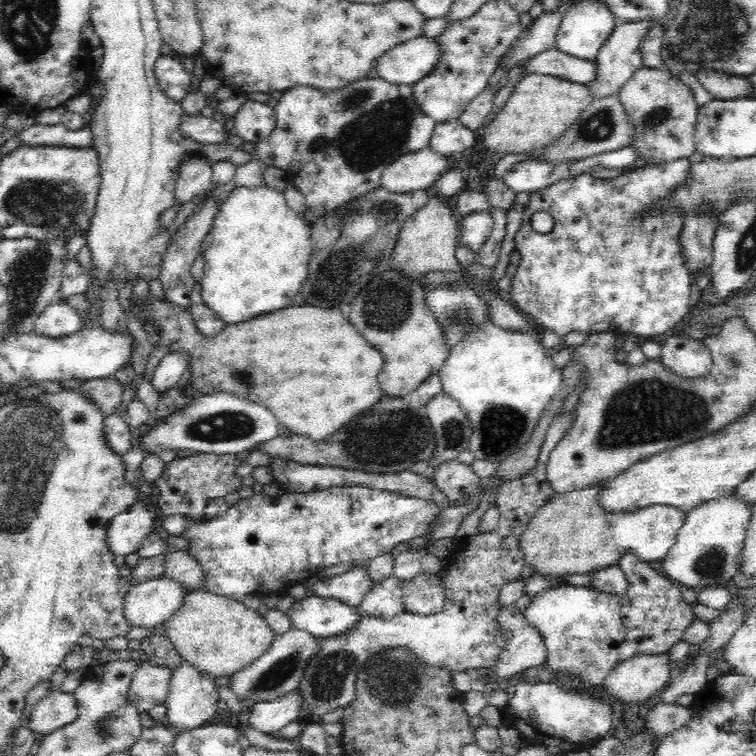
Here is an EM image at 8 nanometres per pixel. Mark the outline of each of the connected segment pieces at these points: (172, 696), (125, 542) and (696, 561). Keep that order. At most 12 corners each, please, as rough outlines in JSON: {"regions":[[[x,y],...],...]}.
{"regions":[[[187,660],[174,672],[161,723],[174,734],[216,714],[216,684]],[[136,502],[106,530],[113,556],[137,552],[160,514]],[[734,494],[686,513],[660,561],[696,591],[736,574],[751,506]]]}

